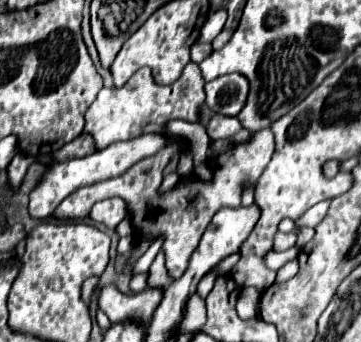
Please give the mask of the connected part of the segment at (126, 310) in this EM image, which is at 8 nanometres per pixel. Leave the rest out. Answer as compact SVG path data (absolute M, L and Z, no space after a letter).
M104 284L98 290L98 306L108 314L112 324L118 324L130 318L142 318L142 322L146 324L160 300L162 300L162 290L158 288L146 290L136 296L126 296L118 292L114 284Z

